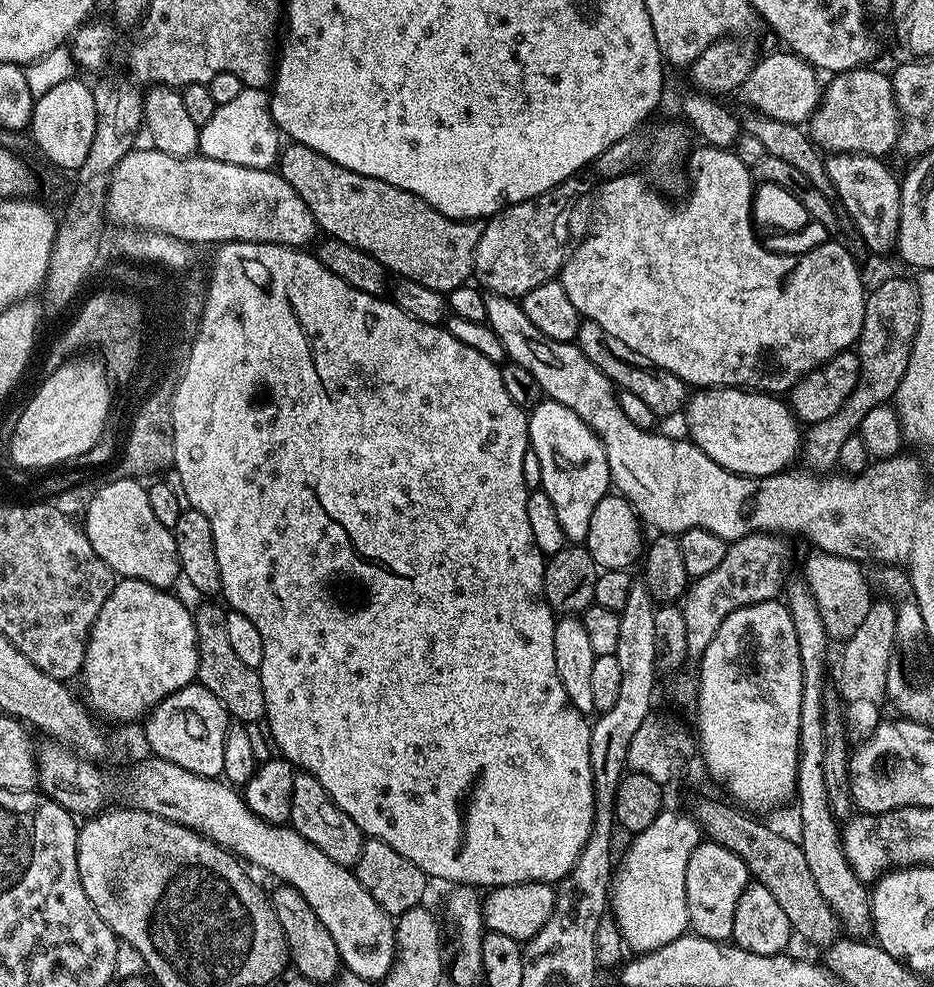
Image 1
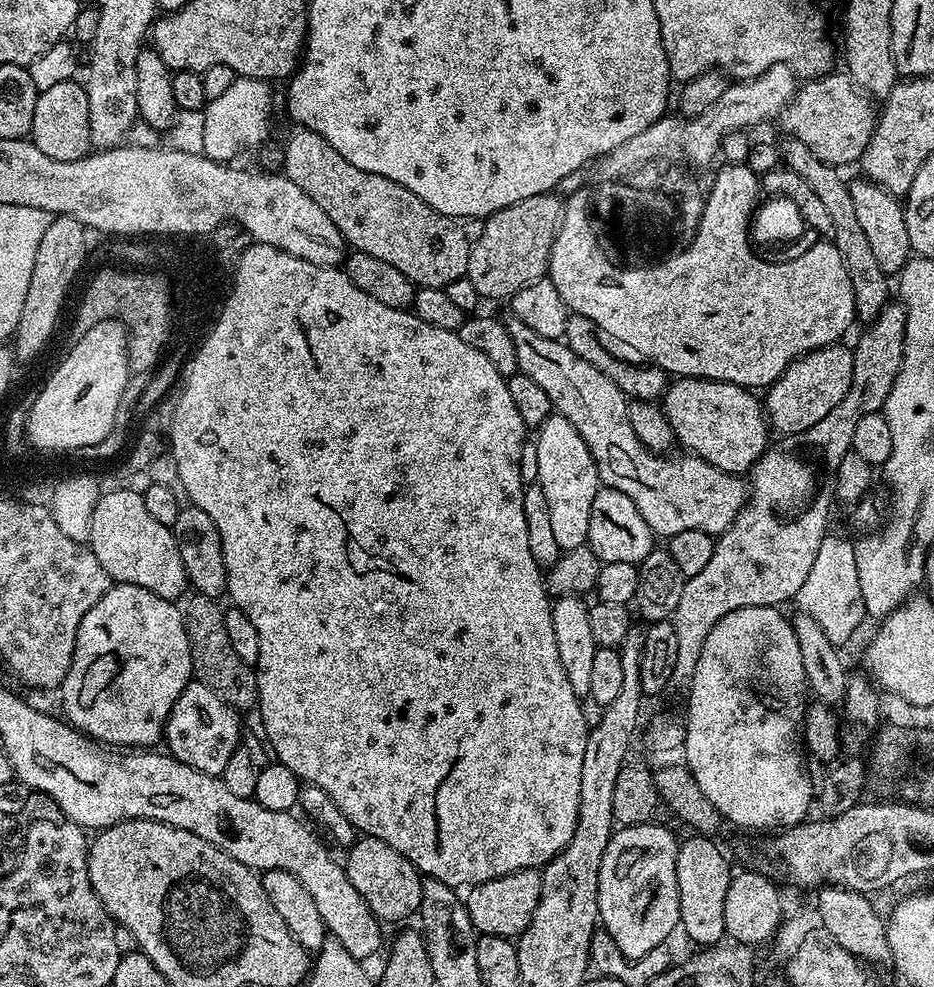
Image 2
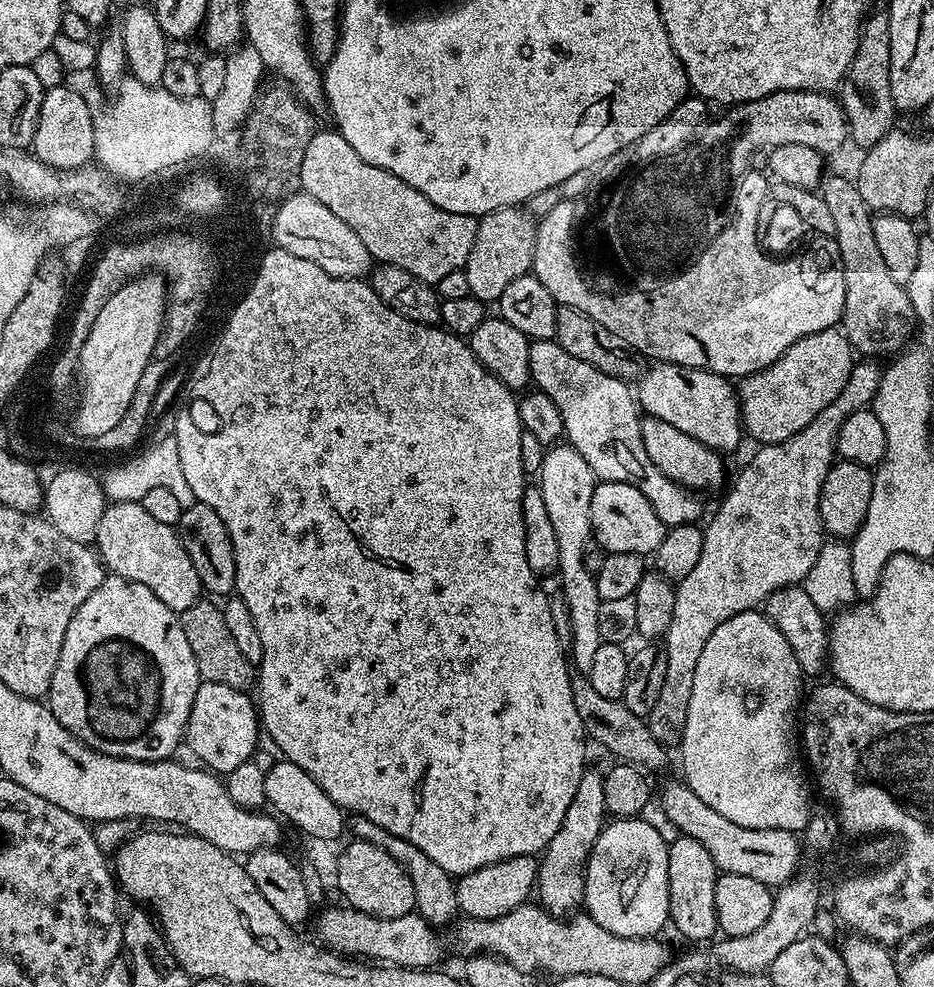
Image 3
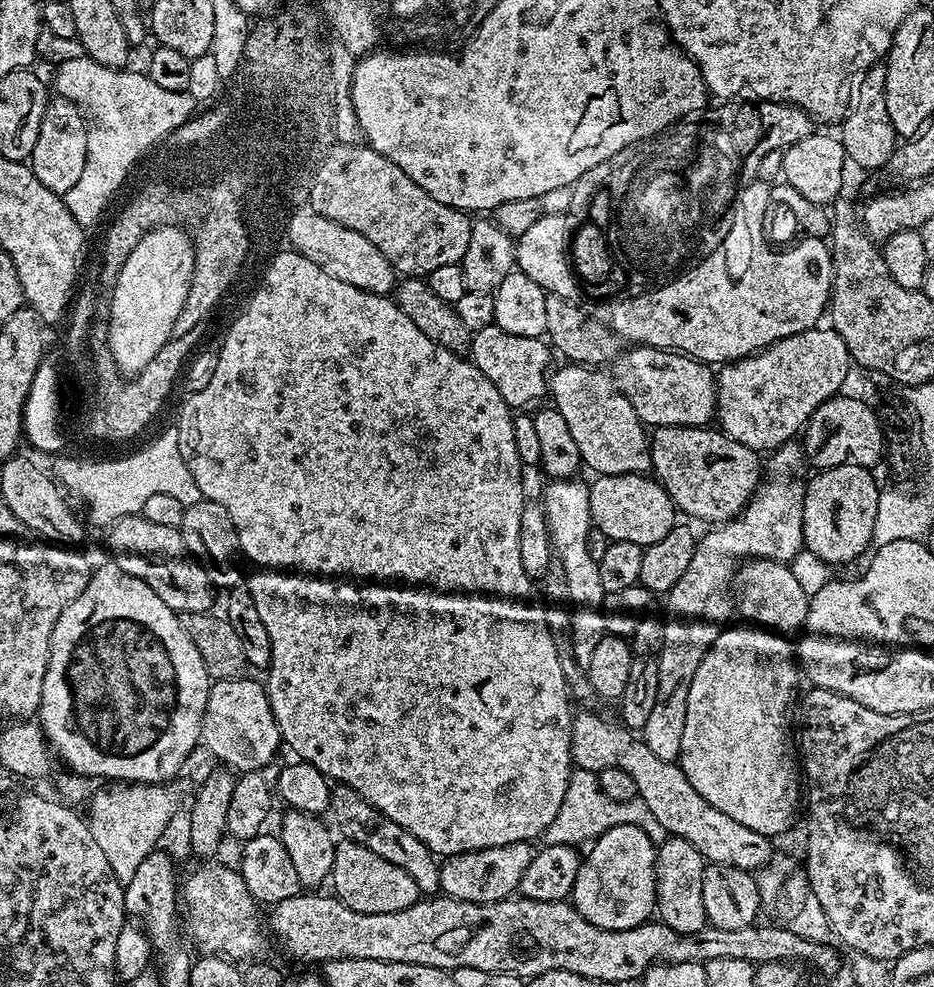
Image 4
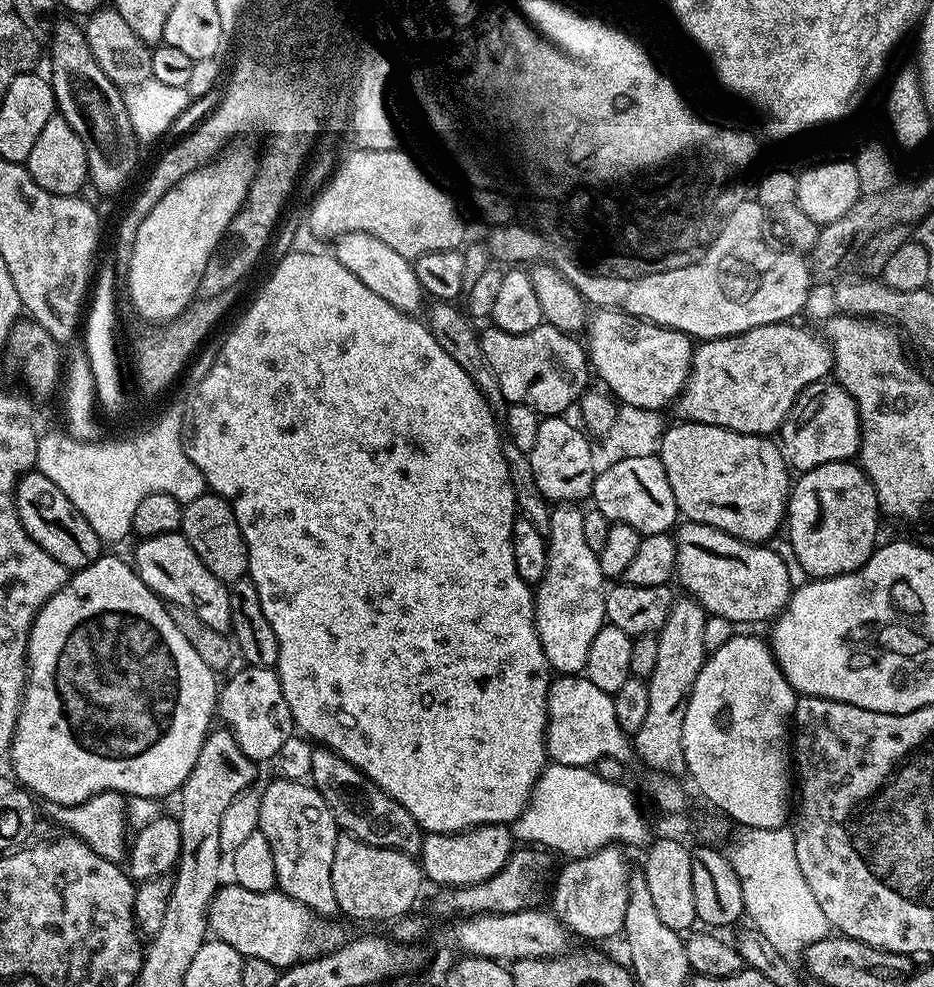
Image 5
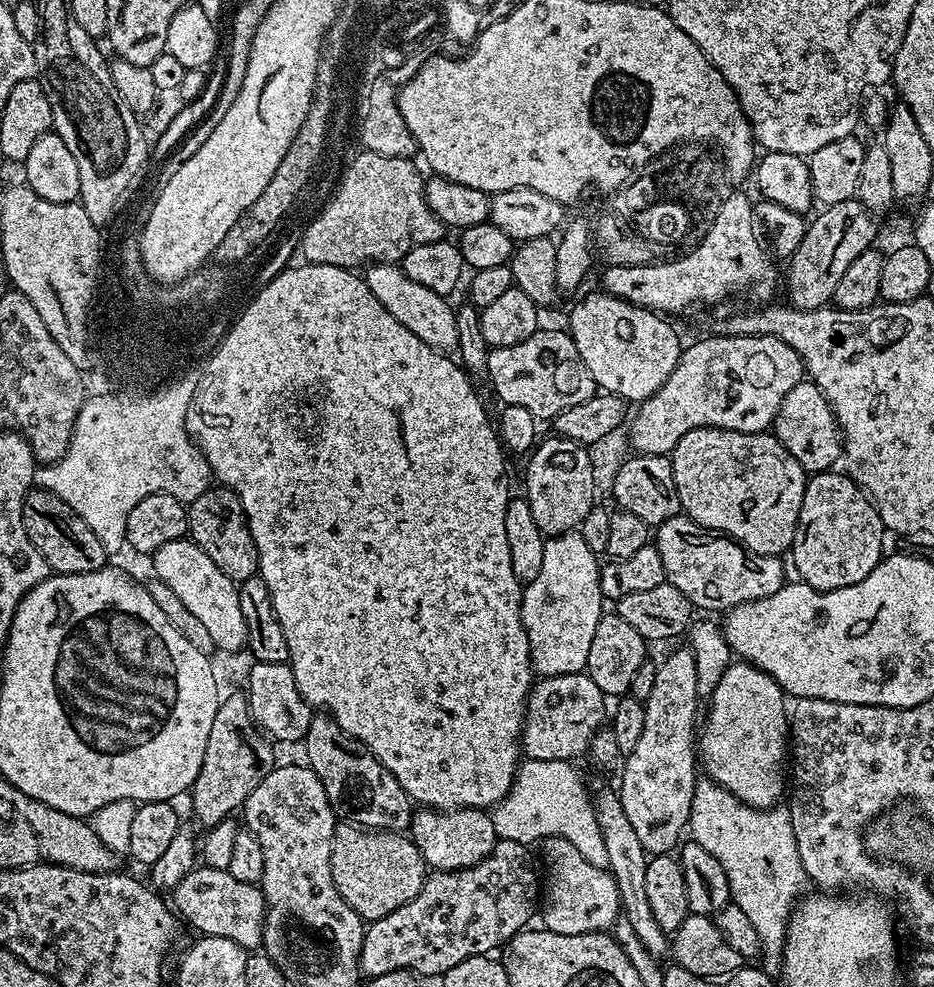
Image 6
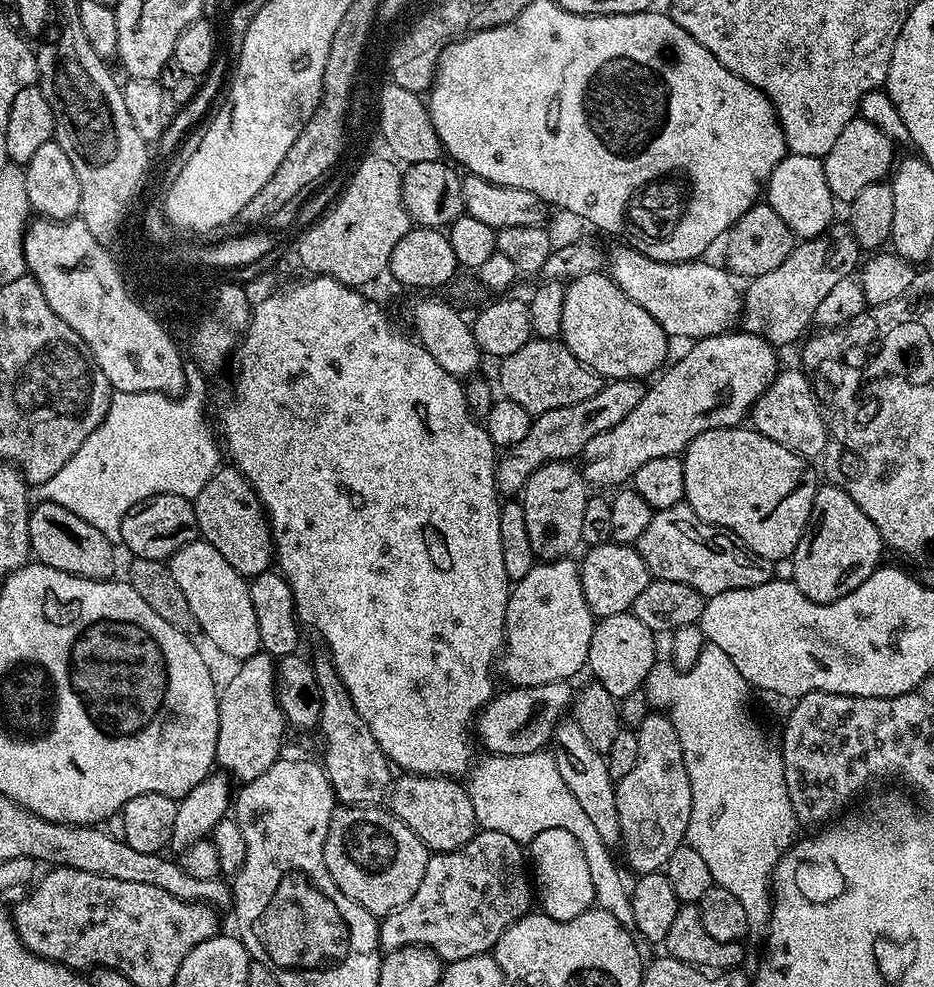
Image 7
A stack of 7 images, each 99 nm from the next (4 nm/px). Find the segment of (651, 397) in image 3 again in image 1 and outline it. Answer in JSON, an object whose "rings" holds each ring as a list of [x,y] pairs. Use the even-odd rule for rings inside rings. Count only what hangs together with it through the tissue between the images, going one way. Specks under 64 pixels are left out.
{"rings":[[[705,388],[691,397],[686,408],[688,424],[692,427],[690,439],[718,466],[736,472],[739,476],[775,476],[783,473],[796,460],[800,452],[801,421],[779,395],[769,394],[763,390],[746,388]]]}

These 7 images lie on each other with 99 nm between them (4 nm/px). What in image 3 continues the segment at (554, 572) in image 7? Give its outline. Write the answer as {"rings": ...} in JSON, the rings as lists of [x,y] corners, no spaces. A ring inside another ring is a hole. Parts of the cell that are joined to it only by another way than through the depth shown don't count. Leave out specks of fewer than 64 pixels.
{"rings":[[[561,442],[545,451],[538,479],[540,479],[538,487],[542,490],[542,498],[546,501],[550,522],[554,525],[554,534],[558,534],[558,562],[560,563],[558,581],[560,580],[561,586],[564,587],[561,588],[562,594],[569,604],[572,623],[570,660],[577,673],[587,674],[592,665],[594,653],[602,643],[598,634],[598,606],[601,599],[596,577],[590,570],[586,570],[584,565],[586,542],[592,536],[590,498],[594,498],[598,481],[590,470],[586,458],[582,458],[582,454],[578,454],[578,450],[574,450],[567,442]]]}

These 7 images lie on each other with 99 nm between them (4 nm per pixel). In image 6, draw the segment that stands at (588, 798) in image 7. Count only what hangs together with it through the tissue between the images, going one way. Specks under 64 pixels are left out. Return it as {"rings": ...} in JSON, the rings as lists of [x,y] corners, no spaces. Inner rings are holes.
{"rings":[[[604,788],[600,793],[595,793],[594,803],[598,830],[602,830],[602,843],[606,845],[609,864],[608,872],[616,880],[622,915],[630,920],[634,932],[641,939],[646,950],[654,957],[663,957],[670,948],[670,940],[666,933],[654,922],[654,914],[650,911],[650,902],[646,895],[646,866],[650,853],[642,846],[634,826],[630,826],[630,818],[626,818],[626,810],[622,810],[619,791]]]}

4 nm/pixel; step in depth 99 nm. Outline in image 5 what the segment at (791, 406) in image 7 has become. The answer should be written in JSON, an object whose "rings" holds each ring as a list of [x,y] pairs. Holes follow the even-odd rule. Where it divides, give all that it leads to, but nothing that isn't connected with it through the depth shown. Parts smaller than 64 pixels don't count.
{"rings":[[[835,382],[829,384],[825,392],[813,391],[785,420],[783,428],[778,433],[778,443],[783,451],[784,459],[788,461],[789,469],[797,473],[809,472],[818,466],[826,466],[828,462],[851,461],[859,453],[858,406],[845,388],[841,388]]]}

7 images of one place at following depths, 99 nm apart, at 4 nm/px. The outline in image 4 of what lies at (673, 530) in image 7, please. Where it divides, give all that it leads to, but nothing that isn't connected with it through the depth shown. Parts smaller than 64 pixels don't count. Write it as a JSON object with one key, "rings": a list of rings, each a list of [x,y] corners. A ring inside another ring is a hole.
{"rings":[[[749,558],[739,565],[734,577],[734,608],[737,613],[745,616],[745,621],[753,625],[769,629],[777,634],[799,633],[806,622],[810,597],[802,590],[801,584],[794,578],[787,563],[778,560],[761,560]]]}

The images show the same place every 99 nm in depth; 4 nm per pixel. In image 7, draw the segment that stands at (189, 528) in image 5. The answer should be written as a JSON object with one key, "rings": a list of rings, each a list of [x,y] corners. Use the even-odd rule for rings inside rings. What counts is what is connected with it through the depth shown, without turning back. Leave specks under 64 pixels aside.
{"rings":[[[221,466],[202,486],[202,490],[196,495],[196,517],[200,527],[200,536],[238,574],[245,578],[251,578],[269,571],[274,564],[274,545],[272,542],[272,530],[268,526],[268,518],[260,506],[260,499],[250,482],[234,466]]]}

